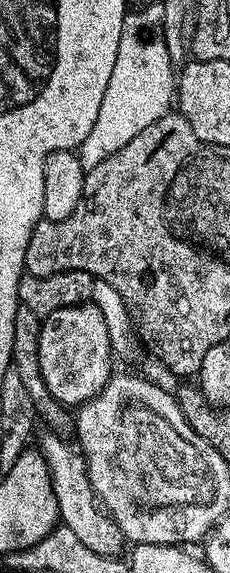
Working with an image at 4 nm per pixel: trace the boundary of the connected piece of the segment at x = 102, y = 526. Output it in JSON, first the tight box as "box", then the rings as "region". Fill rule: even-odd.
{"box":[38,429,126,557],"region":[[[51,429],[45,430],[45,432],[45,435],[40,439],[40,443],[38,443],[38,449],[48,466],[50,481],[54,485],[54,497],[58,497],[60,523],[69,527],[78,536],[78,541],[82,541],[82,545],[94,549],[94,553],[102,553],[113,557],[123,556],[126,551],[124,534],[118,529],[118,525],[111,515],[100,506],[99,499],[93,493],[83,454],[71,442],[68,444],[64,440],[67,438],[63,434]]]}

